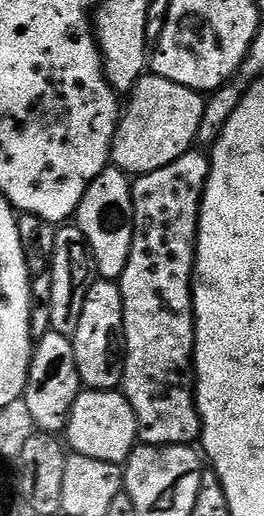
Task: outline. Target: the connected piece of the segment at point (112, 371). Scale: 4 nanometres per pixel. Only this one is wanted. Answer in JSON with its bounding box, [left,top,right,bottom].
[70,280,123,390]

